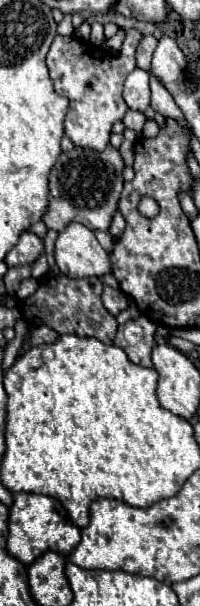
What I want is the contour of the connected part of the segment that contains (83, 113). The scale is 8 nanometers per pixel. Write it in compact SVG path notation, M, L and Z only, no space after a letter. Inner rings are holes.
M127 30L119 54L111 56L101 48L79 44L75 36L55 36L47 54L47 68L55 84L55 92L69 100L69 112L65 116L65 134L73 140L75 146L101 152L109 144L111 126L117 120L123 120L125 112L129 110L123 102L121 92L127 74L135 70L135 50L141 38L143 34L139 30Z

